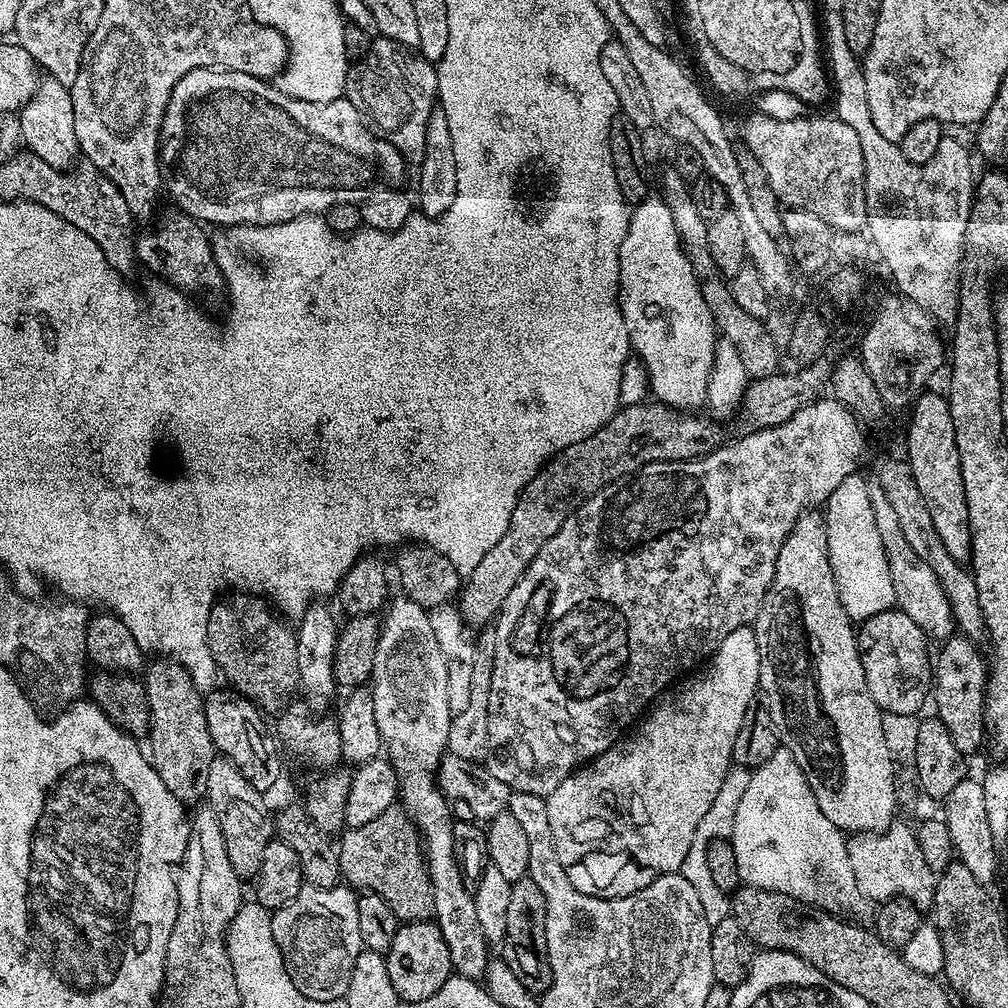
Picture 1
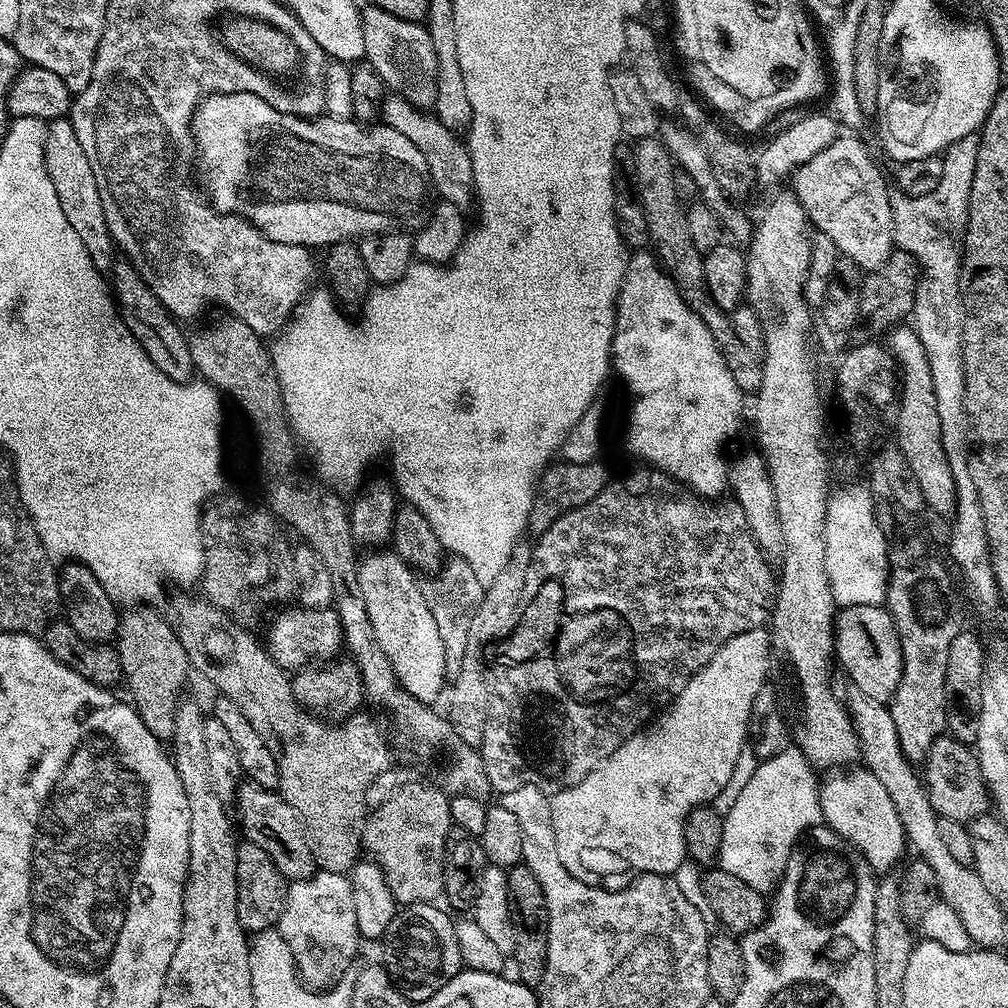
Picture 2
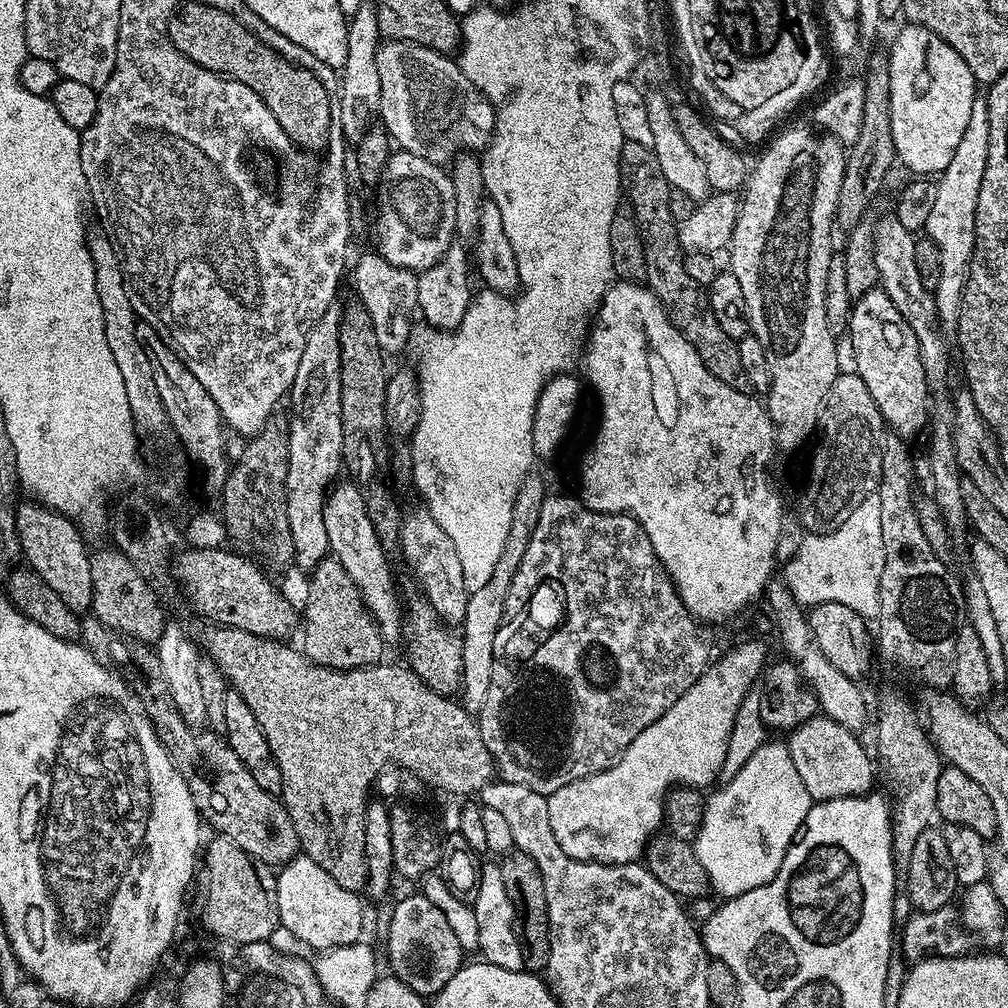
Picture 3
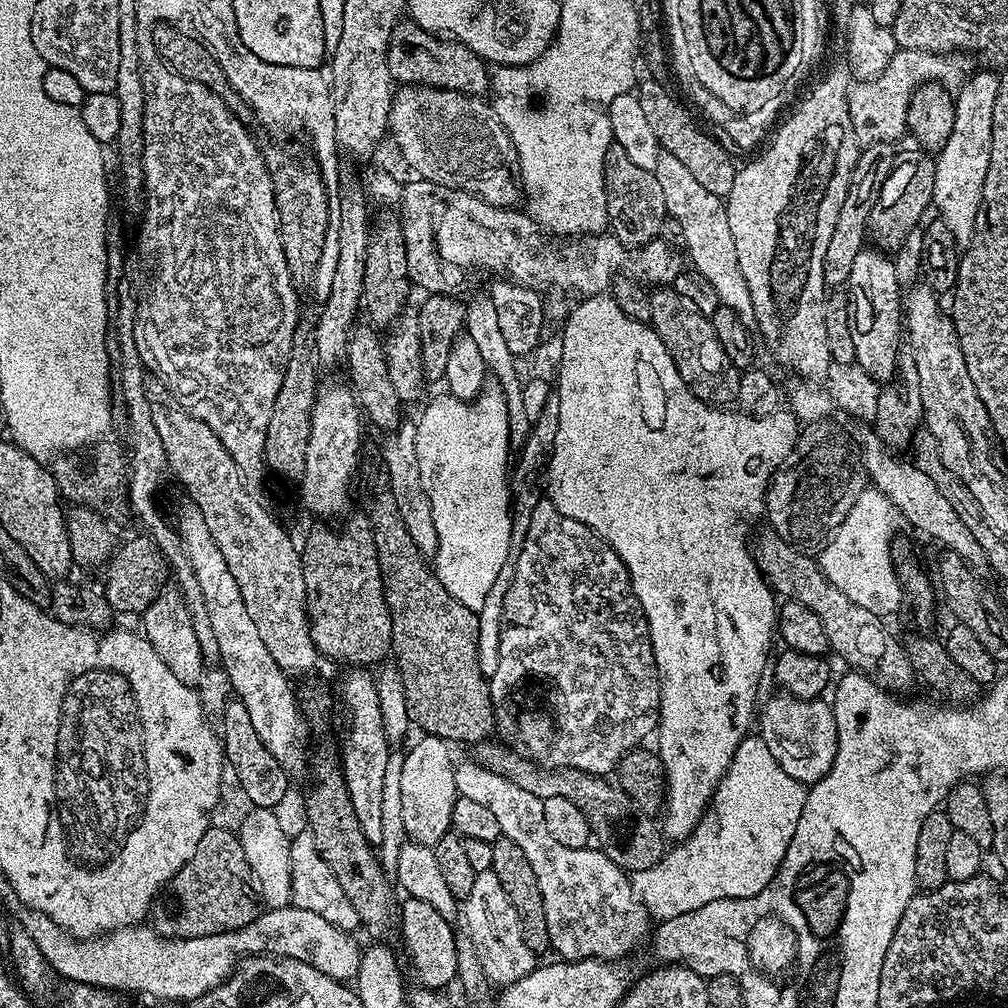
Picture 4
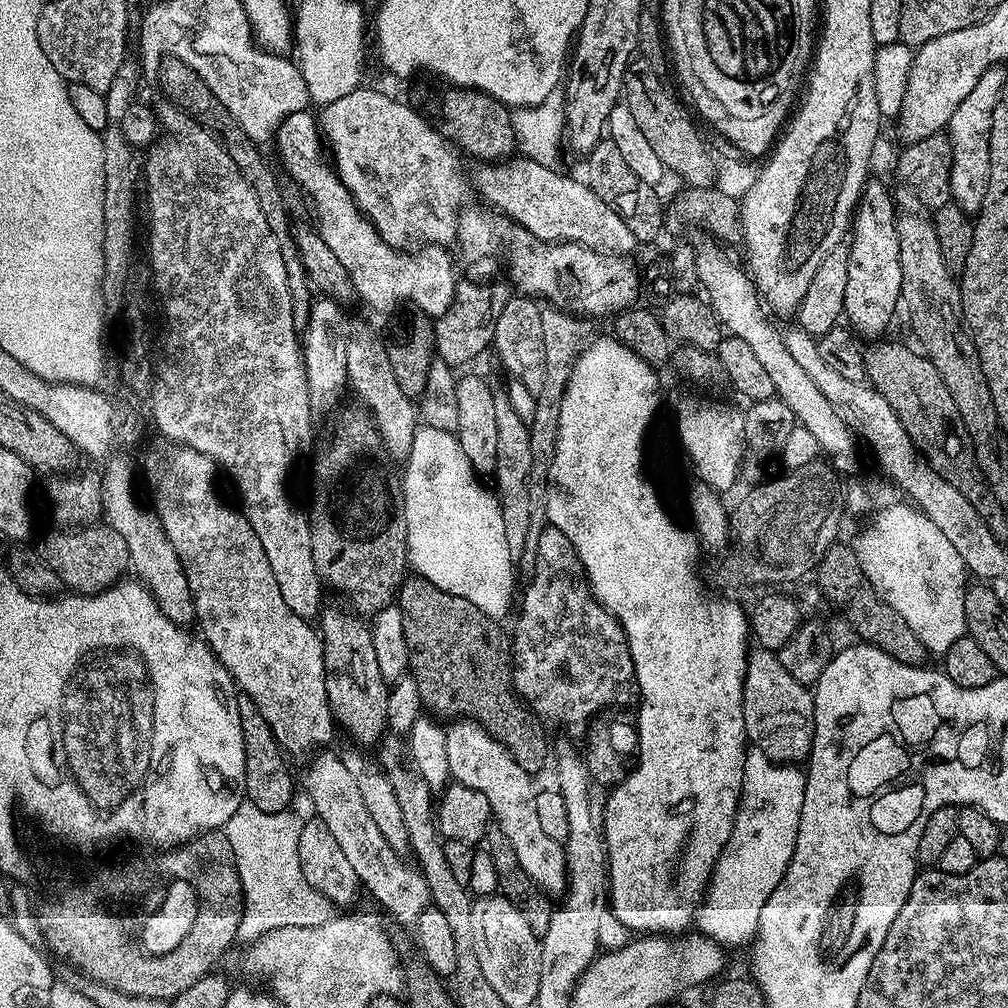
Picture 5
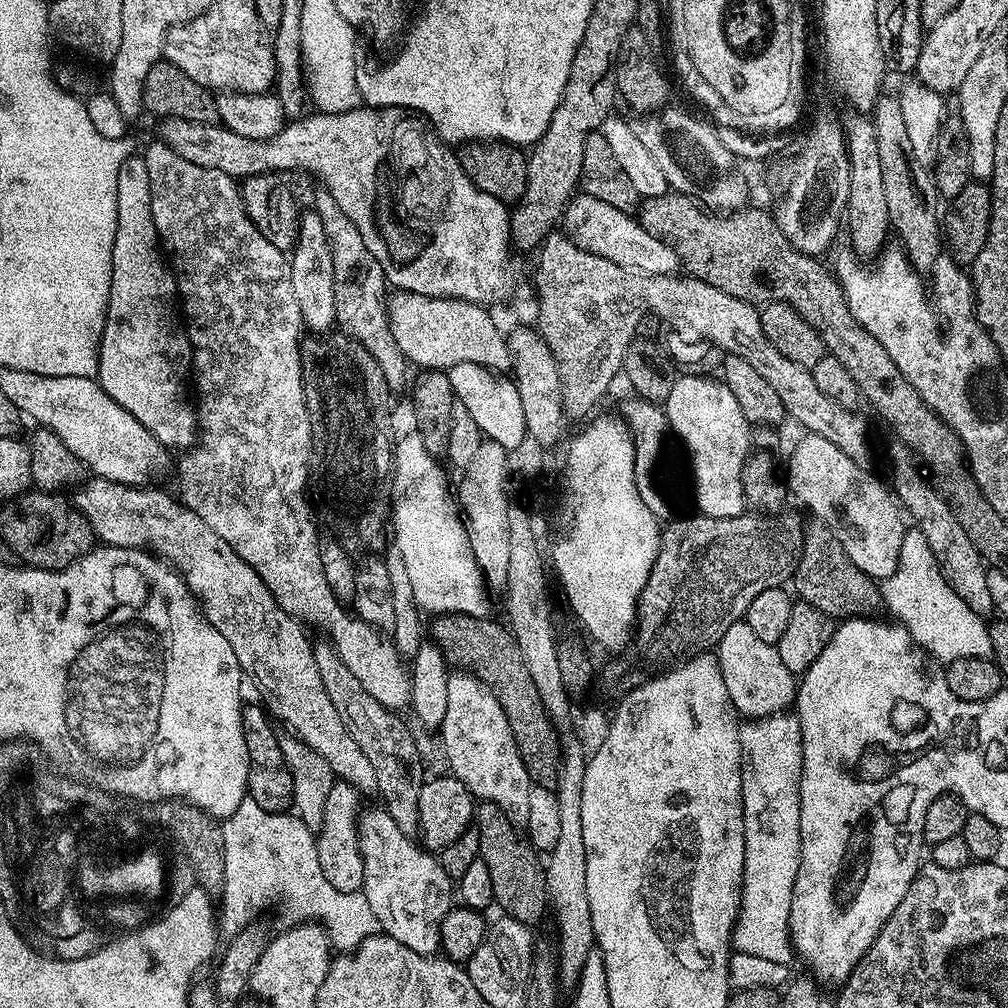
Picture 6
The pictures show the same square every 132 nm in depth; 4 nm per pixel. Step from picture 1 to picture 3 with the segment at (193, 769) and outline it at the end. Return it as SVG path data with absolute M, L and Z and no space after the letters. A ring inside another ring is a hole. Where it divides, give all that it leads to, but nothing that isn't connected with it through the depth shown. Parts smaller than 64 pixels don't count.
M100 548L97 552L95 549L90 555L90 582L94 582L91 615L122 636L132 636L145 642L158 641L166 617L156 597L159 596L157 589L142 578L140 571L124 555L109 548Z

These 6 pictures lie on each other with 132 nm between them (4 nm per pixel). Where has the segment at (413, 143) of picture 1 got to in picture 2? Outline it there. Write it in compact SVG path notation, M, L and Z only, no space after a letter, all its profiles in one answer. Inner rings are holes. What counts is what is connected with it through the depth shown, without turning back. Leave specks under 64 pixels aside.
M395 94L389 95L384 101L382 120L387 127L398 130L398 134L406 134L418 150L422 150L422 158L426 158L428 175L431 183L441 192L447 203L461 210L473 207L476 183L474 182L472 163L468 157L468 149L463 143L458 144L457 135L440 121L435 114L425 114L412 107L408 101Z

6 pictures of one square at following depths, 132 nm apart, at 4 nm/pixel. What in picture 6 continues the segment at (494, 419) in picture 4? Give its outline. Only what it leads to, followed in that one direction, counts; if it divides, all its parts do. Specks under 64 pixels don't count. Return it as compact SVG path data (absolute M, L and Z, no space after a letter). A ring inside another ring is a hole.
M418 434L399 437L394 448L394 528L396 524L395 547L400 549L406 562L411 585L414 586L414 600L421 613L455 614L457 616L487 617L488 596L484 593L486 579L472 550L472 537L466 521L458 507L457 497L448 489L448 476L437 457L431 456Z

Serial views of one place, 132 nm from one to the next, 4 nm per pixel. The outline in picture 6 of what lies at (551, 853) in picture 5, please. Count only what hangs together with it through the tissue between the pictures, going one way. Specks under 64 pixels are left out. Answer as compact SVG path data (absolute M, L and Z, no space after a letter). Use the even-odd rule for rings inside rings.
M456 670L449 678L446 716L438 729L444 743L451 775L460 779L472 791L473 797L496 804L517 826L527 825L530 818L530 790L534 782L522 762L518 742L510 730L506 710L484 681L471 672Z

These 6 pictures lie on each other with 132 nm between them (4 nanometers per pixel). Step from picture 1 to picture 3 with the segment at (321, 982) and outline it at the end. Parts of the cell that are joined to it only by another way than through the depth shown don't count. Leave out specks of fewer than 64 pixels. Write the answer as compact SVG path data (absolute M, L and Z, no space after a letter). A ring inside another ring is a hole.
M298 854L294 859L279 869L276 877L276 889L278 890L278 914L280 915L280 927L290 930L290 934L302 938L305 949L329 948L335 950L347 944L357 943L361 939L360 931L364 928L364 908L360 905L361 897L350 890L342 890L314 858Z

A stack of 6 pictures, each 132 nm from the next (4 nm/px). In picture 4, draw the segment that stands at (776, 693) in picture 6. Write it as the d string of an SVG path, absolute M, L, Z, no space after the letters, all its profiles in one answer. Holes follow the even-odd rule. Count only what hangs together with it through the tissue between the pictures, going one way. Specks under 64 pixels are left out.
M772 694L763 701L762 711L758 716L758 734L770 746L770 752L782 770L790 774L800 784L811 786L834 766L838 750L838 730L834 722L831 703L827 699L803 700L787 694Z

